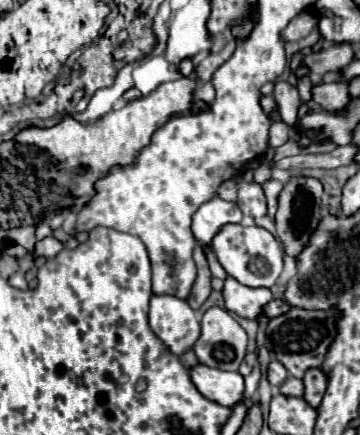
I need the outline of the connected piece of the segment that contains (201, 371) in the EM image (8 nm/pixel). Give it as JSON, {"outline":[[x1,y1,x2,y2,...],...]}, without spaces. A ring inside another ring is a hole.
{"outline":[[196,365,190,371,196,389,210,401,222,407,234,407,244,397,244,377,232,371,220,371,206,365]]}

